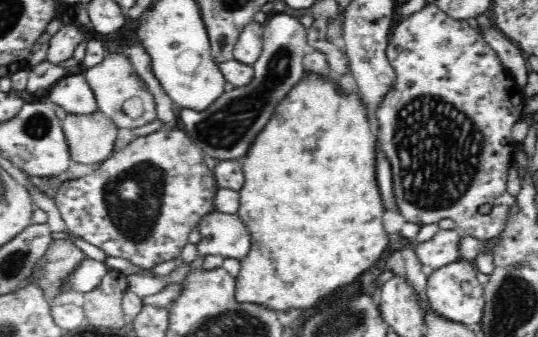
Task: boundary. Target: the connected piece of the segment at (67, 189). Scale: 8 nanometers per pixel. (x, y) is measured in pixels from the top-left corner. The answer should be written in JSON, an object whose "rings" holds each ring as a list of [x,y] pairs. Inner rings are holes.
{"rings":[[[160,128],[147,136],[137,137],[126,148],[115,152],[113,156],[103,162],[99,168],[92,170],[82,178],[63,182],[58,188],[54,203],[58,206],[63,221],[65,221],[68,229],[73,234],[80,236],[83,240],[93,244],[93,246],[97,246],[97,248],[103,250],[108,257],[125,258],[125,260],[129,260],[129,262],[132,262],[135,266],[153,270],[153,268],[161,262],[181,258],[181,250],[189,244],[189,234],[191,234],[191,230],[193,230],[195,226],[198,226],[206,215],[216,210],[214,198],[219,186],[216,183],[213,170],[209,169],[205,164],[204,157],[203,151],[193,144],[193,141],[187,136],[183,128]]]}

